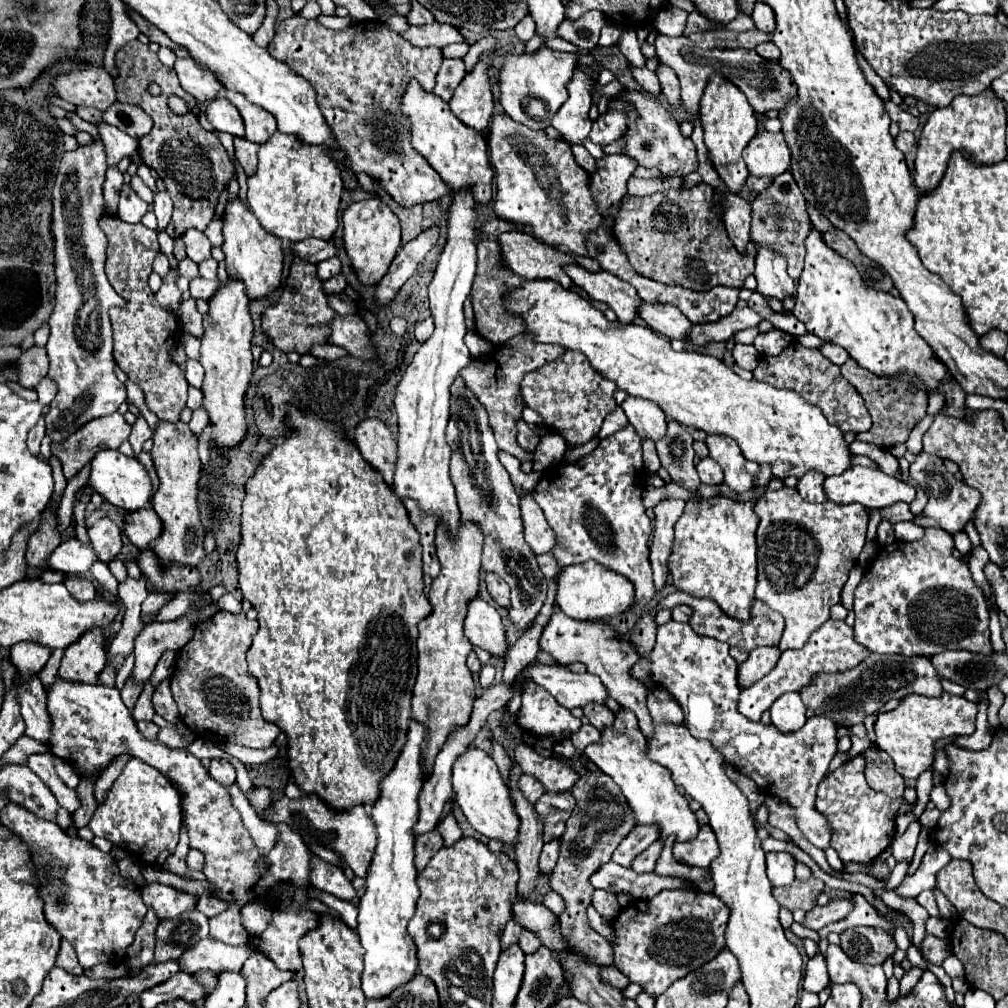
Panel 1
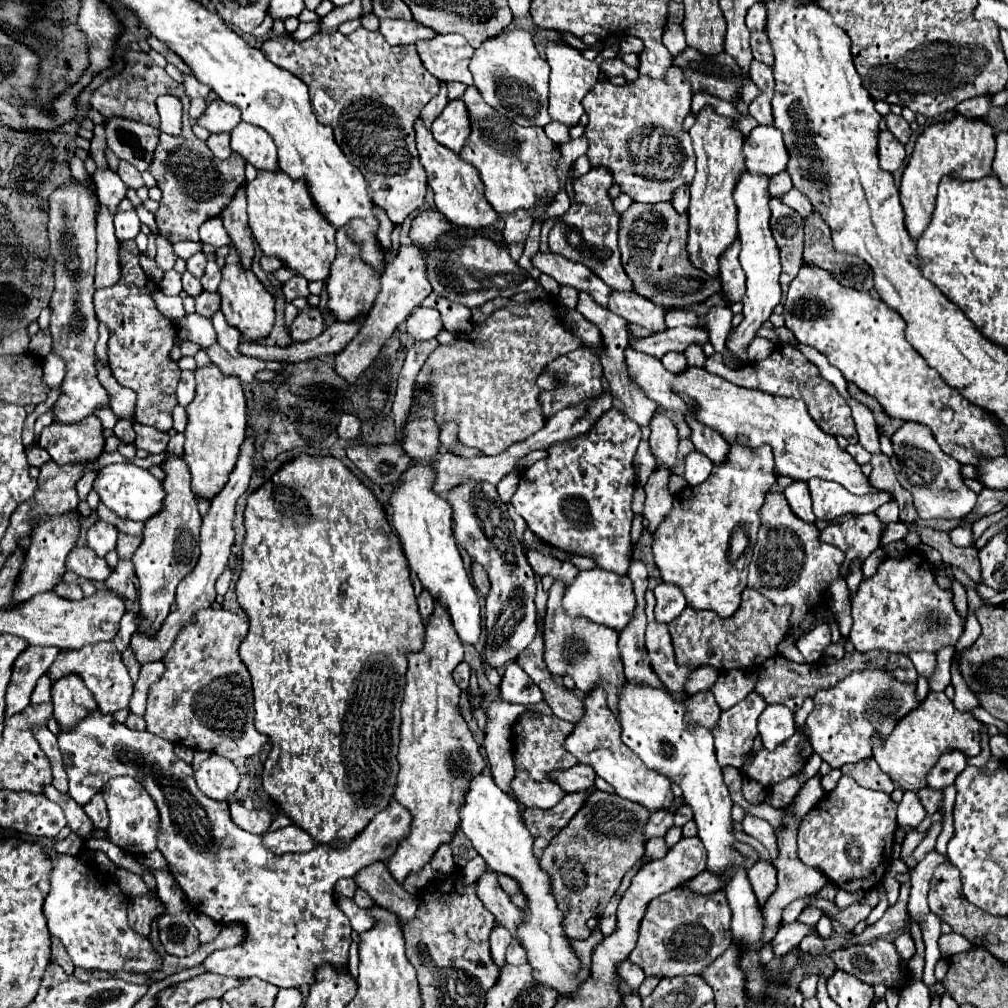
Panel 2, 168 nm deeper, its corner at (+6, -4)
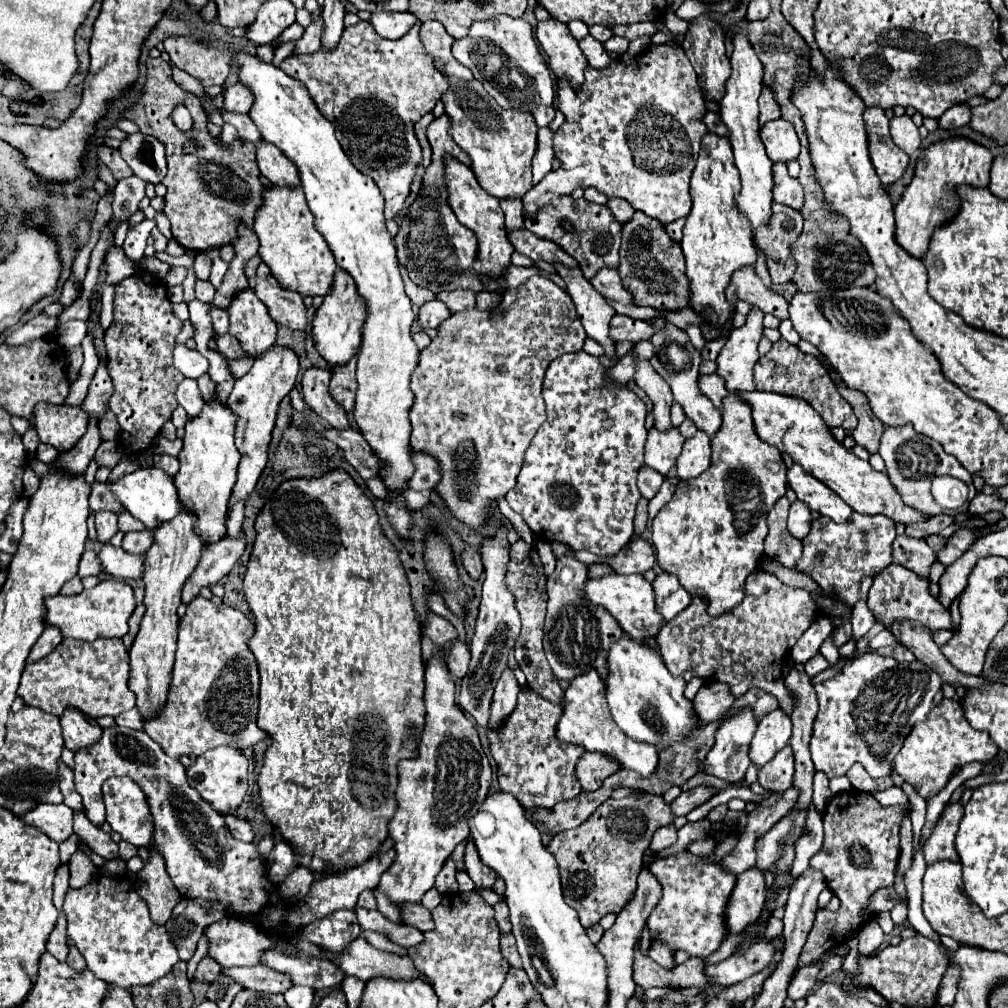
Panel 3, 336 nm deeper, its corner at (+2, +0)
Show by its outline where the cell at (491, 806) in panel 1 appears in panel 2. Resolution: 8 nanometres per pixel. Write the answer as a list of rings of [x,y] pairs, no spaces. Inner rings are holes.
[[[478,774],[470,782],[470,792],[466,794],[466,804],[460,810],[460,830],[470,838],[476,852],[484,858],[486,866],[496,874],[508,874],[518,880],[520,892],[526,898],[524,920],[518,928],[518,942],[526,950],[528,964],[532,966],[532,976],[548,990],[556,990],[560,998],[570,998],[578,992],[580,984],[576,974],[580,972],[580,960],[572,950],[568,936],[564,932],[564,914],[558,910],[552,896],[550,876],[540,866],[540,860],[532,850],[532,834],[522,822],[522,814],[514,798],[502,792],[490,774]]]

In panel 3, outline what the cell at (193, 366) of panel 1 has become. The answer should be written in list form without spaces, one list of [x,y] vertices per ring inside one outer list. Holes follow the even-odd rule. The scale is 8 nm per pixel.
[[[194,378],[182,380],[182,384],[176,390],[176,400],[188,412],[188,418],[198,416],[200,408],[204,406],[204,398],[202,398],[202,394],[200,394],[198,384],[196,384]]]

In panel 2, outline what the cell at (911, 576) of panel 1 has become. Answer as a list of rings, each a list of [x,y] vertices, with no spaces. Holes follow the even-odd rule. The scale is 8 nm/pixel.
[[[912,552],[906,558],[886,558],[878,572],[870,578],[864,580],[852,600],[852,618],[854,626],[848,636],[848,640],[854,644],[856,650],[868,652],[868,650],[888,650],[888,652],[898,652],[898,654],[908,654],[908,652],[938,652],[944,646],[956,644],[958,638],[962,636],[962,620],[954,610],[952,604],[952,592],[942,590],[930,570],[930,564],[920,556],[920,568],[918,568],[918,554]]]

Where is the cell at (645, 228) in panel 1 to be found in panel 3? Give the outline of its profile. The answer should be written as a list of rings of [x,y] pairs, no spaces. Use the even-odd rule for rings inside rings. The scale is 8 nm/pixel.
[[[640,210],[634,212],[634,216],[624,224],[618,272],[624,288],[636,296],[638,306],[678,310],[686,308],[690,302],[690,286],[680,242],[668,236],[666,226],[660,220],[650,218]]]

